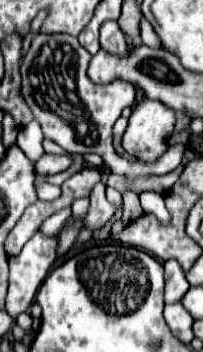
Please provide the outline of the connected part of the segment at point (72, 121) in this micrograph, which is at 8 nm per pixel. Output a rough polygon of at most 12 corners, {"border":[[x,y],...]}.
{"border":[[38,34],[20,74],[46,138],[98,154],[134,182],[180,166],[126,160],[112,126],[134,106],[128,82],[92,84],[74,36]]}

